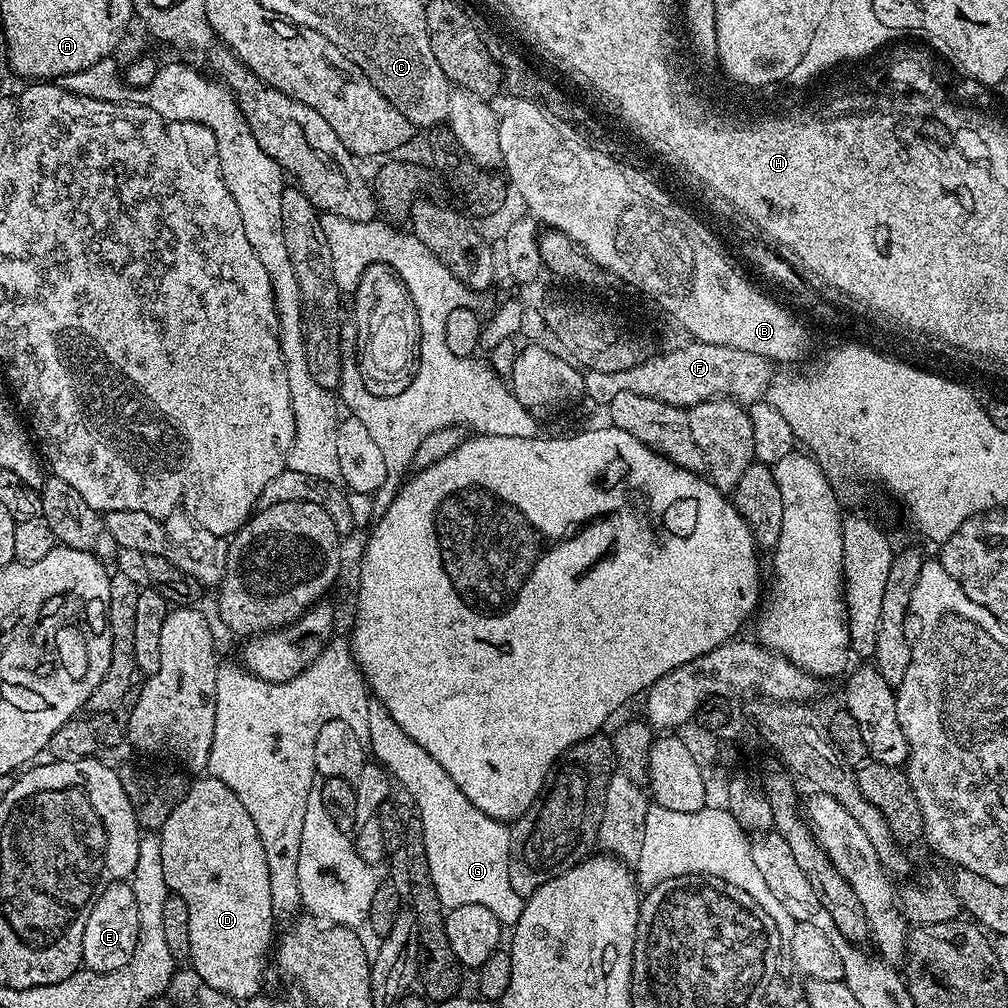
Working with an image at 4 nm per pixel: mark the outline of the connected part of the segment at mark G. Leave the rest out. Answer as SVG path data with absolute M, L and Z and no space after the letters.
M379 702L369 703L369 708L369 735L366 737L366 742L371 755L372 752L374 754L373 759L380 764L389 775L394 776L394 774L397 773L400 776L404 776L404 788L416 799L416 808L421 812L419 815L421 817L429 816L429 818L432 819L432 828L430 824L430 871L432 874L432 885L438 894L441 904L448 910L465 905L486 906L486 908L494 914L494 917L498 918L500 925L503 926L508 926L512 920L518 920L524 909L524 900L520 896L514 894L512 888L509 886L510 872L508 870L508 855L510 854L510 838L512 837L509 825L503 820L495 820L486 814L482 814L482 810L478 810L478 806L474 806L474 802L470 802L470 798L466 798L466 794L462 794L462 790L458 790L458 786L454 786L454 778L450 778L450 774L446 774L446 770L442 770L442 766L438 766L438 762L434 762L434 758L430 758L430 754L426 754L426 750L422 750L422 746L418 746L418 742L414 742L414 738L410 738L404 733L402 726L398 726L398 722L394 722L394 718L390 718L388 711L384 709Z

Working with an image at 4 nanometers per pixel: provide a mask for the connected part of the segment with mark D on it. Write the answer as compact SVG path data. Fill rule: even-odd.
M205 775L203 778L193 779L189 783L187 794L178 802L178 806L174 806L173 812L166 818L165 824L158 829L158 835L162 846L162 874L166 874L168 891L171 895L180 896L182 902L186 902L186 910L190 910L190 950L188 951L190 967L208 985L214 986L214 990L222 990L222 994L235 1000L243 1002L261 995L260 983L264 980L264 955L267 952L269 955L274 944L274 932L272 936L274 921L270 906L270 870L266 870L266 850L262 850L262 838L258 838L258 826L254 826L254 818L250 818L250 810L246 810L246 806L242 806L242 802L238 802L238 794L234 794L234 790L230 790L230 786L218 782L213 776Z

